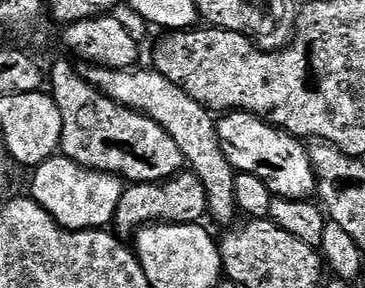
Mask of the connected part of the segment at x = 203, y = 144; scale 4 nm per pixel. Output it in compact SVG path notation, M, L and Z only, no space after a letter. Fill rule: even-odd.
M93 65L88 68L87 78L90 85L108 99L114 99L123 107L145 114L147 118L154 119L167 133L171 133L175 145L179 145L179 149L184 153L188 166L196 172L207 189L211 219L217 223L231 222L239 215L235 193L237 175L225 156L221 137L217 132L217 119L208 107L202 106L189 94L184 93L179 85L168 81L167 77L163 77L157 70L147 69L137 71L138 69Z

